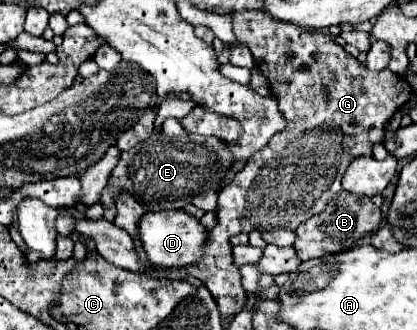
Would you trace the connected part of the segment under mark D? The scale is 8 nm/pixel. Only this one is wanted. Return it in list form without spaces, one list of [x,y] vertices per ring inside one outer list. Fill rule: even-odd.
[[[164,210],[164,212],[146,212],[140,220],[140,240],[150,262],[160,268],[180,268],[196,264],[202,258],[202,248],[208,242],[208,228],[200,224],[198,218],[186,214],[184,210]]]

